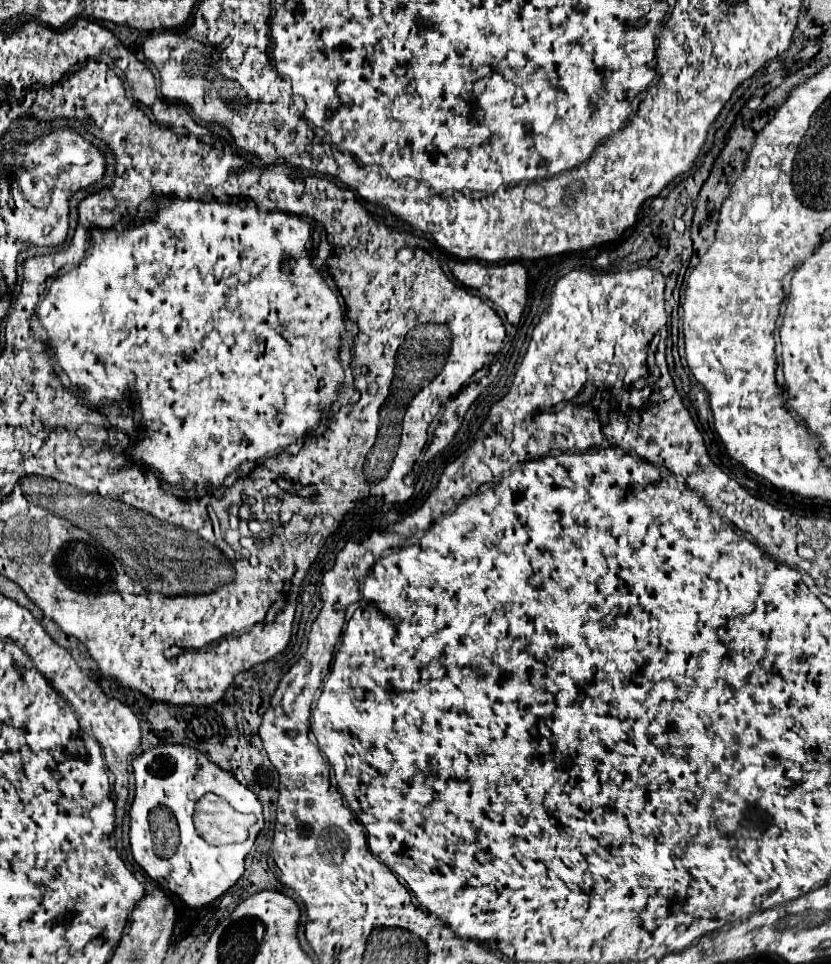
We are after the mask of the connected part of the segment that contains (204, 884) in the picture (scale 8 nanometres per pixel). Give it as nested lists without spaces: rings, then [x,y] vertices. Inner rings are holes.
[[[159,744],[153,746],[149,750],[145,750],[143,754],[133,758],[133,772],[135,772],[135,800],[131,806],[131,852],[133,858],[137,860],[137,864],[165,890],[171,890],[173,894],[177,894],[187,906],[191,908],[201,908],[211,904],[213,900],[217,900],[225,890],[229,890],[243,874],[243,860],[249,854],[257,834],[264,827],[263,806],[257,800],[257,796],[245,788],[229,770],[223,770],[221,766],[213,764],[207,754],[203,754],[201,750],[195,750],[191,746],[185,744]],[[207,794],[219,794],[221,798],[227,798],[227,804],[231,808],[235,808],[241,814],[249,814],[255,816],[255,823],[251,830],[251,838],[247,842],[239,842],[239,844],[225,844],[225,846],[211,846],[207,842],[203,842],[203,838],[199,838],[199,834],[195,832],[195,826],[191,822],[191,814],[195,810],[195,802]]]

